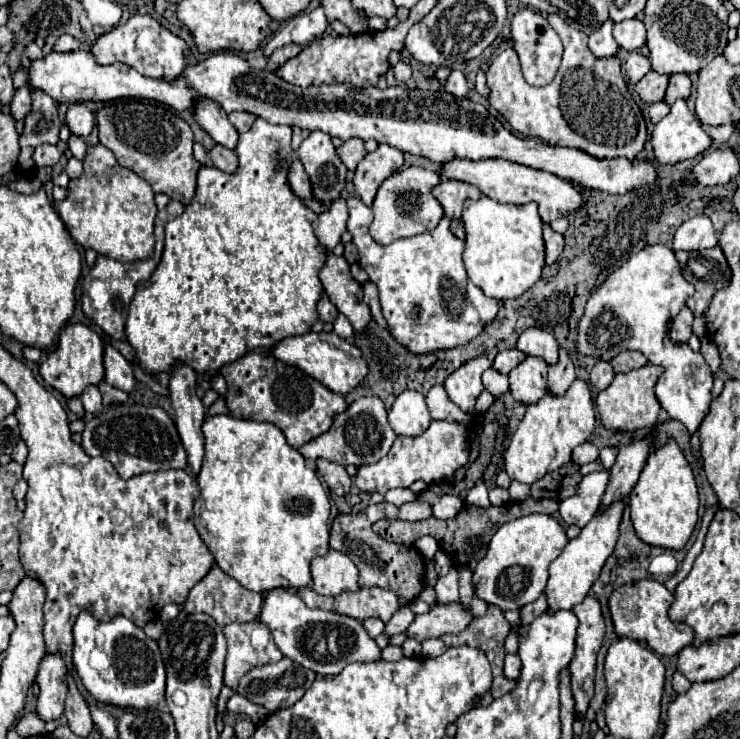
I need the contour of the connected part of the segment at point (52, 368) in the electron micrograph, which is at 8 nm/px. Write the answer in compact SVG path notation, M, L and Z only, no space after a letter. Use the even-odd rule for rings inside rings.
M70 323L62 331L56 349L50 351L46 355L46 359L40 363L40 375L50 387L58 389L68 399L78 397L88 383L96 385L104 379L102 355L104 355L104 343L102 343L100 335L84 323Z

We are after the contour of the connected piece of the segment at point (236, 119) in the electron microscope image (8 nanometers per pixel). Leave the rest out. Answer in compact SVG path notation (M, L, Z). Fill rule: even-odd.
M234 111L234 113L228 115L228 119L230 119L230 123L236 127L238 133L244 133L244 131L248 131L248 127L252 127L256 115L246 113L246 111Z

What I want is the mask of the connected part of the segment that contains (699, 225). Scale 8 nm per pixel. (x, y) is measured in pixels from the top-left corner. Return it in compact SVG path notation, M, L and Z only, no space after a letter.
M696 215L684 221L674 233L674 251L702 251L718 243L718 233L706 215Z

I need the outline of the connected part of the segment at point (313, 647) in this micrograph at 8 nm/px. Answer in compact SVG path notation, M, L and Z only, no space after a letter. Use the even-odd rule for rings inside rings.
M272 589L266 593L260 621L268 625L274 643L286 657L320 675L336 675L346 665L358 661L380 661L380 647L358 619L334 611L308 609L298 595L286 589Z

